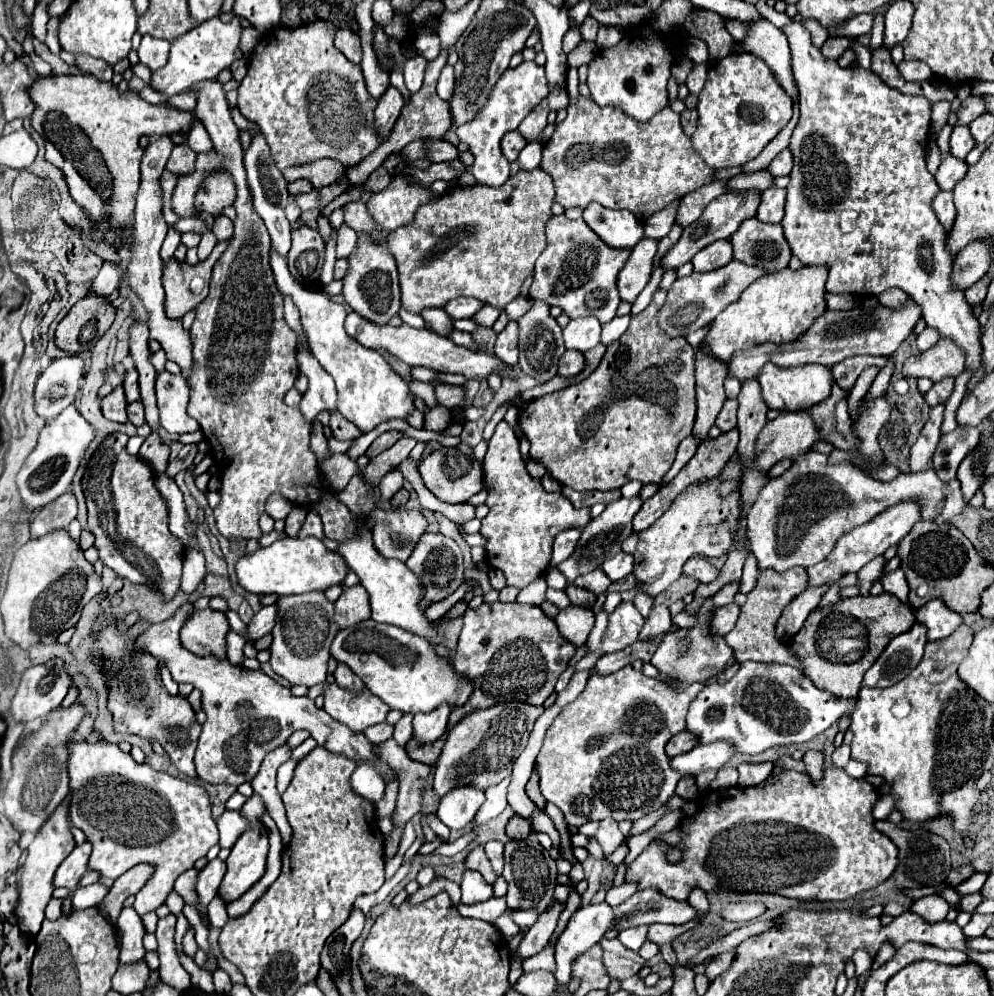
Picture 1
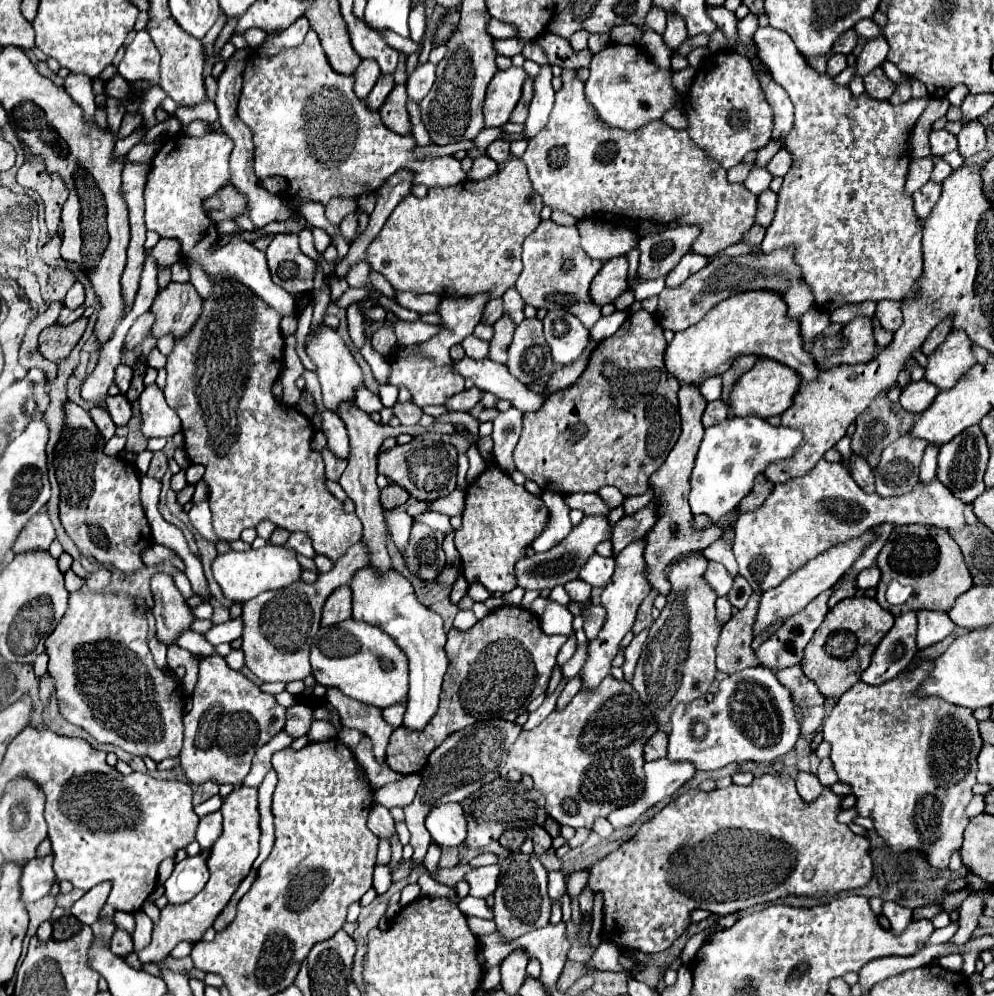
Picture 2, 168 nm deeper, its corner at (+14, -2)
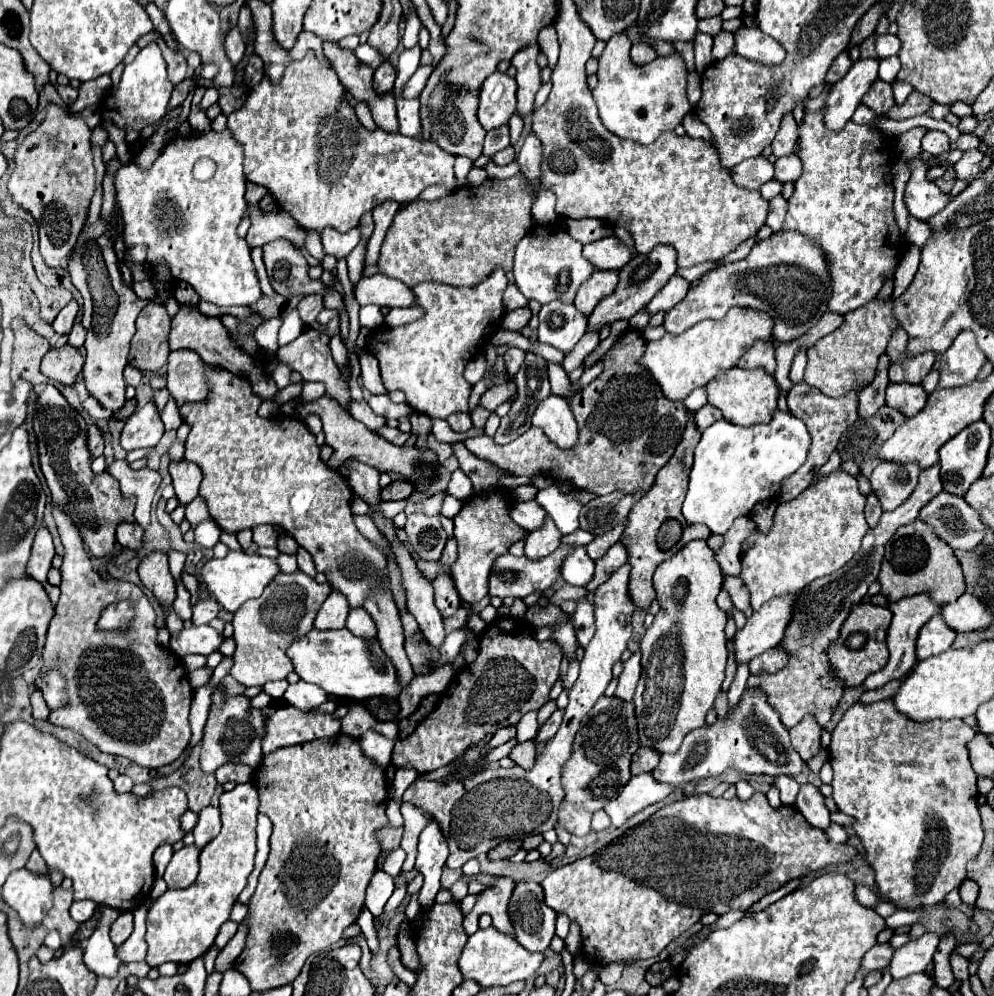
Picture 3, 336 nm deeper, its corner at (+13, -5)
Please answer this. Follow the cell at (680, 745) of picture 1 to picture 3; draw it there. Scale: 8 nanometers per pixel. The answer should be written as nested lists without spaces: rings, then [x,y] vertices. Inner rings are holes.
[[[639,747],[639,751],[633,755],[631,759],[631,773],[637,775],[637,773],[647,773],[647,771],[653,771],[659,763],[661,755],[659,751],[653,751],[649,747]]]

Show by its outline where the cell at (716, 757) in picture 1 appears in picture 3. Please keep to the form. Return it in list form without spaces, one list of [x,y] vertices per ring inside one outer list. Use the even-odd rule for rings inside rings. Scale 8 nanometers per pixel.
[[[653,773],[633,775],[621,795],[607,803],[605,813],[611,817],[615,827],[621,827],[635,813],[643,811],[653,803],[663,801],[673,791],[675,787],[669,787],[667,783],[657,783],[657,779],[653,779]]]

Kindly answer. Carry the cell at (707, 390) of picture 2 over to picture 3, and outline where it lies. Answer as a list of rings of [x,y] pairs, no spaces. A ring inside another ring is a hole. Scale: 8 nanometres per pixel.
[[[701,387],[701,389],[693,391],[693,393],[683,401],[683,405],[685,405],[687,409],[691,409],[691,411],[697,411],[701,405],[707,405],[707,389]]]

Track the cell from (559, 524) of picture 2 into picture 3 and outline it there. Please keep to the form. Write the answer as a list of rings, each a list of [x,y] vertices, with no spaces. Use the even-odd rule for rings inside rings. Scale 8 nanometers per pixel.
[[[545,515],[543,527],[531,531],[525,539],[525,555],[529,559],[541,559],[553,553],[561,545],[561,531],[557,529],[551,515]]]

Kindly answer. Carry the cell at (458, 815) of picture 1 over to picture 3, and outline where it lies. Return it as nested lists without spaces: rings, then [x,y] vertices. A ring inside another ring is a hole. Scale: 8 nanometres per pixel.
[[[429,823],[419,835],[419,855],[415,869],[423,873],[425,883],[419,891],[419,905],[423,909],[435,903],[435,895],[441,889],[441,869],[449,857],[449,847],[445,843],[445,835],[441,835],[439,823]]]

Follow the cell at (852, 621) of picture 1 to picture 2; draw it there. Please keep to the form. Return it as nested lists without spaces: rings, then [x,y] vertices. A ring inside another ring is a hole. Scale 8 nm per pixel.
[[[862,596],[842,600],[826,614],[824,622],[818,626],[814,638],[806,646],[802,660],[804,674],[820,688],[824,698],[838,700],[860,680],[860,674],[870,666],[876,646],[892,626],[894,616],[888,610],[880,608],[874,598]]]

